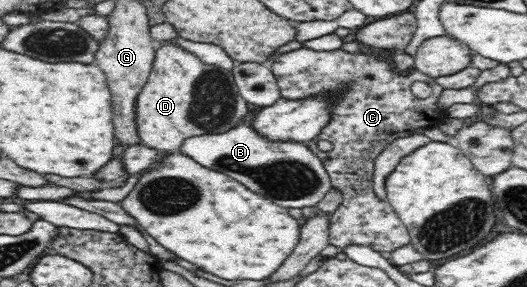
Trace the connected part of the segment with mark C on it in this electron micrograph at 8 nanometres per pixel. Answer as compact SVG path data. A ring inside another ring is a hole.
M301 47L297 50L293 50L287 53L277 53L277 55L270 61L269 63L271 72L275 75L275 79L277 79L277 86L279 87L280 97L287 100L301 100L309 97L323 97L323 99L327 99L329 101L329 111L331 111L331 118L327 120L327 124L321 128L321 134L317 135L317 140L329 140L331 144L333 144L333 150L331 152L317 152L317 144L307 144L307 149L311 150L314 155L317 155L319 158L319 162L323 163L323 167L325 167L325 171L329 175L331 188L335 189L336 192L340 193L340 196L343 196L343 201L340 202L340 206L331 214L330 216L330 226L329 226L329 242L333 246L349 246L349 244L358 244L359 246L370 246L376 252L388 252L393 253L396 248L401 248L402 246L407 246L410 244L410 235L407 231L407 228L403 225L403 222L397 217L397 214L393 211L393 208L390 206L388 200L380 200L377 197L377 194L374 192L372 188L372 178L373 178L373 166L375 162L375 158L377 158L378 154L387 146L391 144L394 140L398 138L405 138L411 135L423 135L423 131L429 127L438 127L441 123L445 122L448 118L447 112L445 108L441 108L438 105L439 97L441 93L444 91L444 88L434 79L433 77L427 76L422 72L411 68L403 73L398 72L395 68L393 68L393 64L389 62L389 60L381 60L381 58L377 58L377 56L373 56L373 54L363 53L363 51L359 52L347 52L341 48L332 51L317 51L311 50L311 48ZM415 80L422 80L429 84L432 88L432 94L426 99L415 98L411 93L411 84L415 82Z

